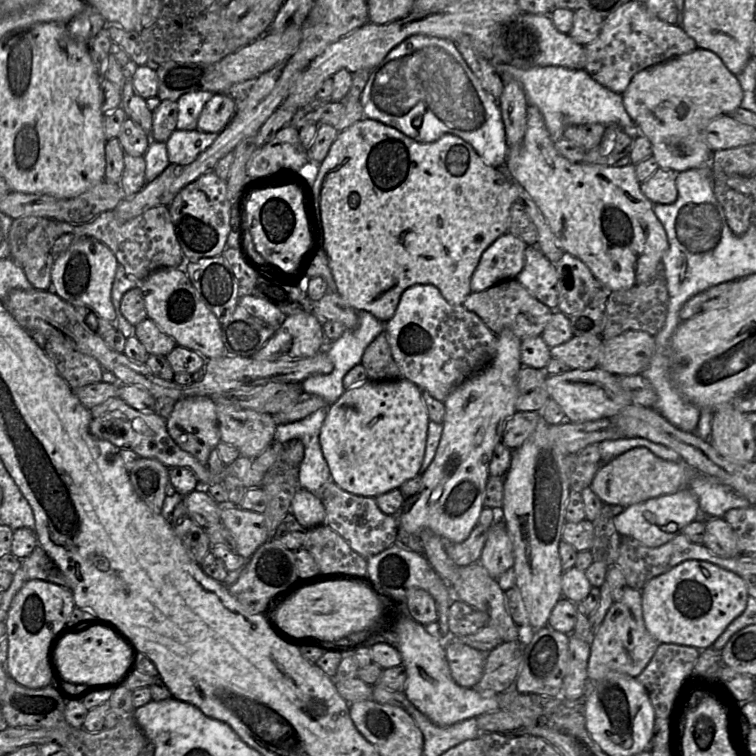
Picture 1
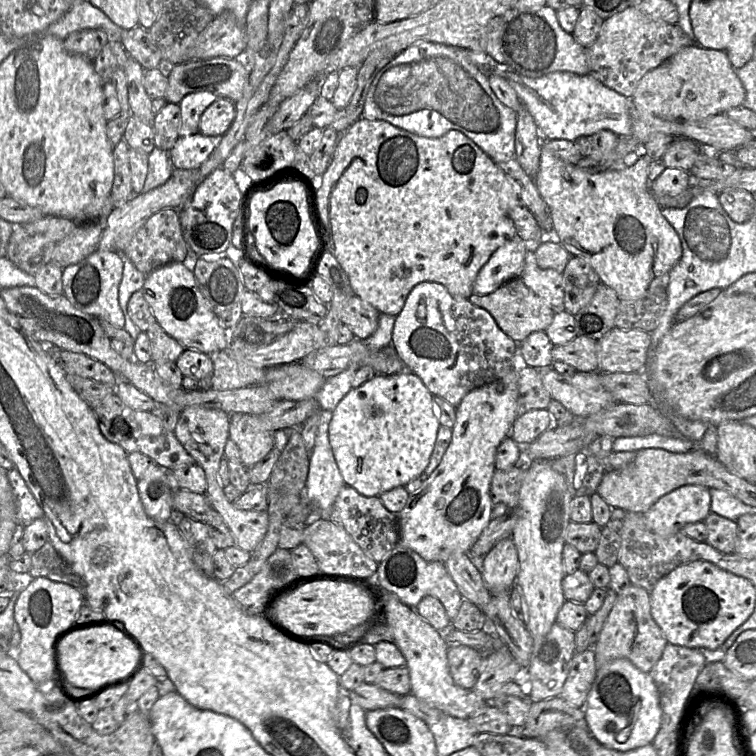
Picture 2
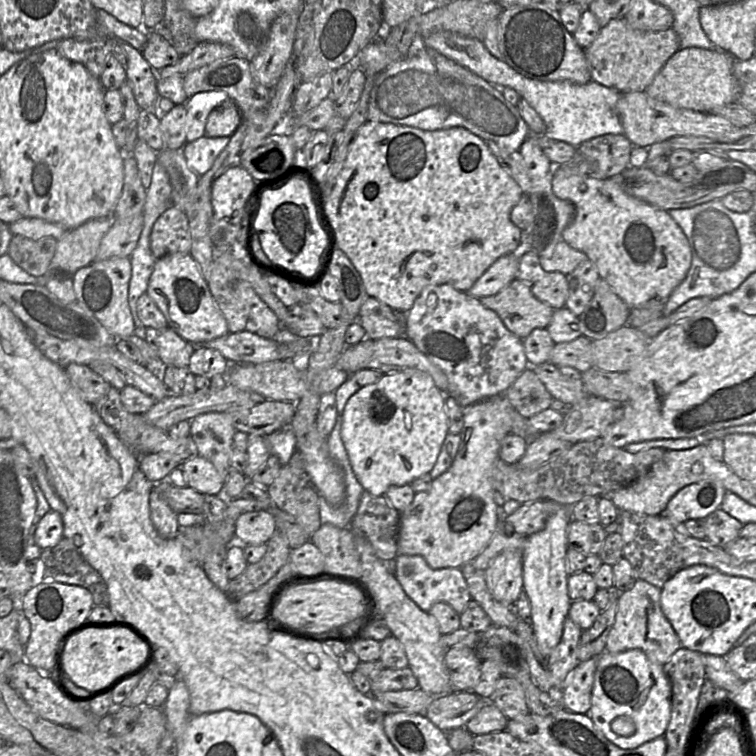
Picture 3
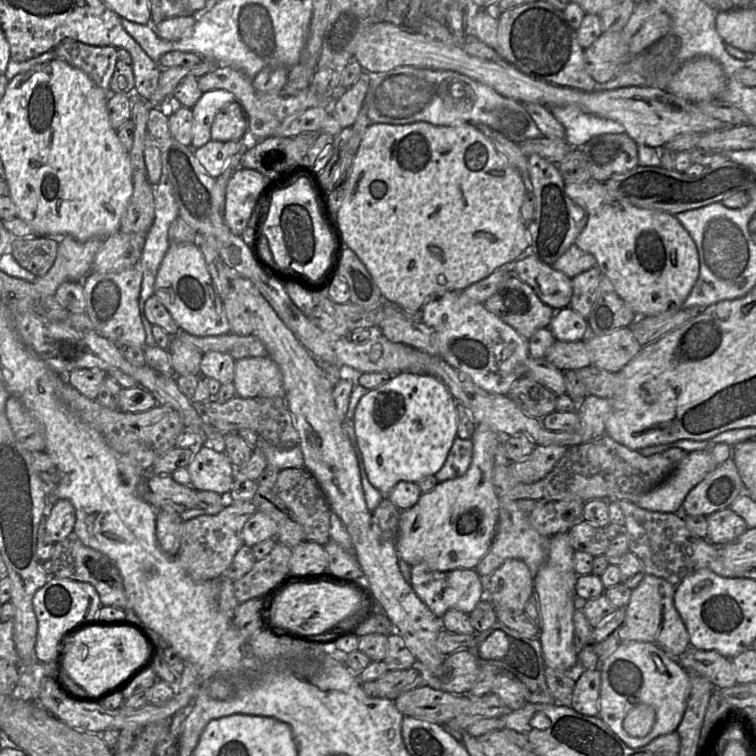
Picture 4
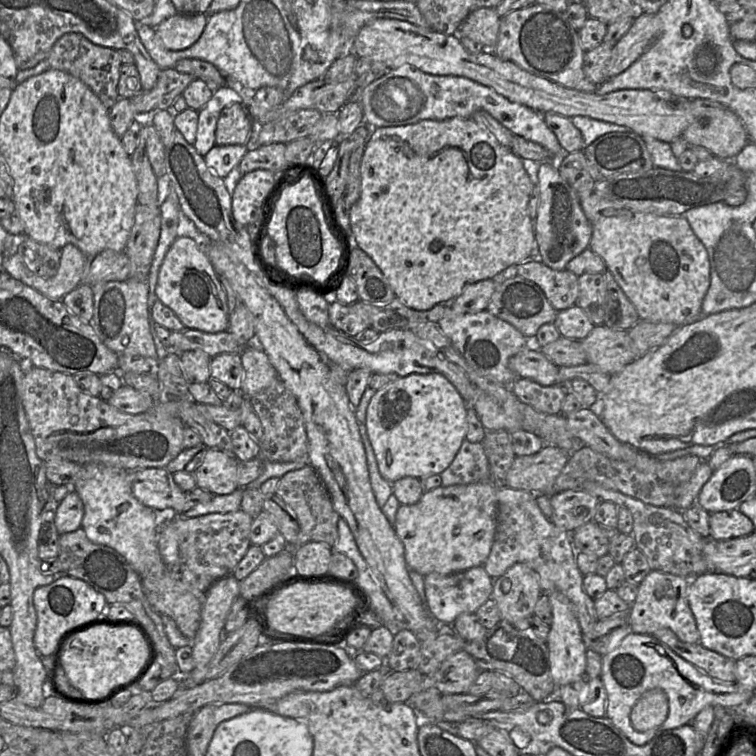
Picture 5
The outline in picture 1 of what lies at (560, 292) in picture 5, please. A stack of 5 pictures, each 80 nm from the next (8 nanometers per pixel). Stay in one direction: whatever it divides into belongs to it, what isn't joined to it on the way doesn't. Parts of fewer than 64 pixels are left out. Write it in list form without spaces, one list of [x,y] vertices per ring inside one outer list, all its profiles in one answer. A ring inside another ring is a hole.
[[[528,246],[525,249],[525,264],[516,279],[538,301],[553,311],[557,310],[556,268],[537,246]]]

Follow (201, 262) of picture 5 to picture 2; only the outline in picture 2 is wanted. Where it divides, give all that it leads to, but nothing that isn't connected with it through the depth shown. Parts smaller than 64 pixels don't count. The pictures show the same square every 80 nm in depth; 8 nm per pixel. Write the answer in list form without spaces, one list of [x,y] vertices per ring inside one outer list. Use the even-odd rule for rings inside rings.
[[[172,262],[155,269],[147,275],[141,291],[157,323],[185,348],[208,355],[228,348],[227,329],[200,292],[193,272],[183,263]]]

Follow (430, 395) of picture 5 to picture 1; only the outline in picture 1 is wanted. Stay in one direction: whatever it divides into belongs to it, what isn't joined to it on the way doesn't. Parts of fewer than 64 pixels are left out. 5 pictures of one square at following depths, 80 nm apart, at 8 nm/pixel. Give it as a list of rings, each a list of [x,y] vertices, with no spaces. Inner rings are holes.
[[[405,378],[367,381],[345,390],[335,403],[327,407],[327,417],[319,435],[331,481],[349,493],[372,498],[399,488],[404,482],[414,478],[421,468],[429,422],[422,390]]]

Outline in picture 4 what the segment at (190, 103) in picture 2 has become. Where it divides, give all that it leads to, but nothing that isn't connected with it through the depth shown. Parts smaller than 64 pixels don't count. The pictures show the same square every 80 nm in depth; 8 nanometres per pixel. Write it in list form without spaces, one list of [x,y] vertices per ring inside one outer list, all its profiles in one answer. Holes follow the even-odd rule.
[[[218,89],[204,92],[198,102],[192,107],[192,143],[193,149],[198,149],[211,140],[211,126],[218,111],[236,100],[233,93]]]

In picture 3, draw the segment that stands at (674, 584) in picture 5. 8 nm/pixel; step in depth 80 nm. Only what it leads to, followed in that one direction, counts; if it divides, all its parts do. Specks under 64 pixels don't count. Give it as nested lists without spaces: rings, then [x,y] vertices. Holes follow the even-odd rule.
[[[637,580],[632,588],[621,593],[617,601],[615,622],[607,637],[605,653],[620,653],[627,650],[639,649],[651,661],[664,665],[682,647],[679,637],[661,610],[660,597],[661,588],[644,580]]]

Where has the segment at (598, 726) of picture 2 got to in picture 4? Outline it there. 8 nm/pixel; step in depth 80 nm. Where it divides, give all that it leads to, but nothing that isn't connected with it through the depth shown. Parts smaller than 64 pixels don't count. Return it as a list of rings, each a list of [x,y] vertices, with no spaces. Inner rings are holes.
[[[620,642],[617,648],[602,659],[600,664],[600,697],[598,717],[630,748],[647,745],[658,736],[676,731],[679,726],[690,693],[690,678],[678,660],[669,656],[659,646],[648,642]],[[638,705],[650,705],[655,709],[656,720],[653,728],[644,737],[632,737],[623,729],[623,720],[630,710]]]

